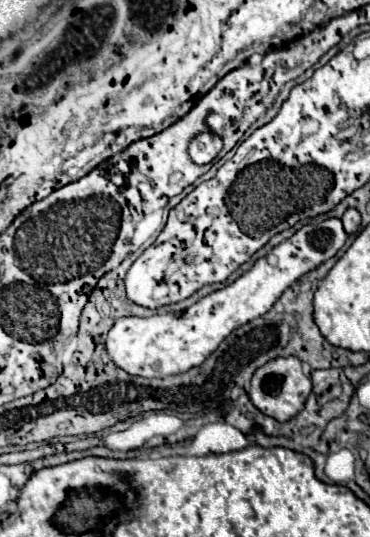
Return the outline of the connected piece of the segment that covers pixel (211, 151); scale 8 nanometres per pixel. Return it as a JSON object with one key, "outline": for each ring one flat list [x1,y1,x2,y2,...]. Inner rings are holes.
{"outline":[[208,130,208,132,200,132,200,136,194,136,190,140,188,154,196,164,208,164,218,156,220,150,222,150,220,136]]}

